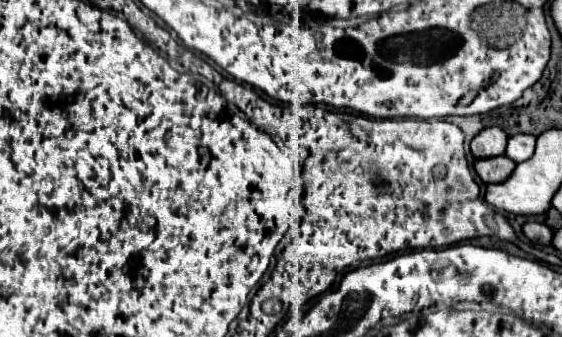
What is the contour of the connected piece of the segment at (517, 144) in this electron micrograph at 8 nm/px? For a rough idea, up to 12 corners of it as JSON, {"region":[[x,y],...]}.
{"region":[[536,136],[508,138],[506,156],[516,164],[532,158]]}

